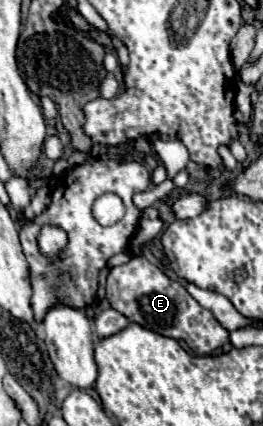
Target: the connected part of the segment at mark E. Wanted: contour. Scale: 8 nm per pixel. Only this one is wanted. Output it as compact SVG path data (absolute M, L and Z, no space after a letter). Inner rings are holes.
M134 256L128 264L112 268L106 284L106 300L114 310L122 312L130 322L136 322L156 334L182 340L196 354L210 354L230 340L230 332L214 318L210 310L202 308L180 282L170 280L144 256Z

